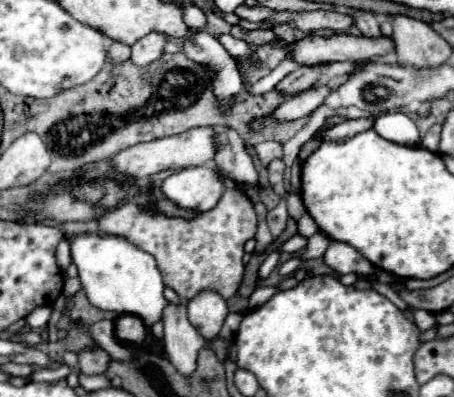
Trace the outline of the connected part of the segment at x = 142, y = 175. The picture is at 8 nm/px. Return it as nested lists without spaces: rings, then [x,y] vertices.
[[[194,127],[180,135],[172,135],[172,137],[148,141],[148,143],[138,143],[128,149],[122,149],[110,161],[114,165],[114,171],[130,179],[146,181],[150,175],[164,171],[164,169],[184,169],[190,165],[208,165],[214,159],[214,135],[216,135],[214,127]]]

